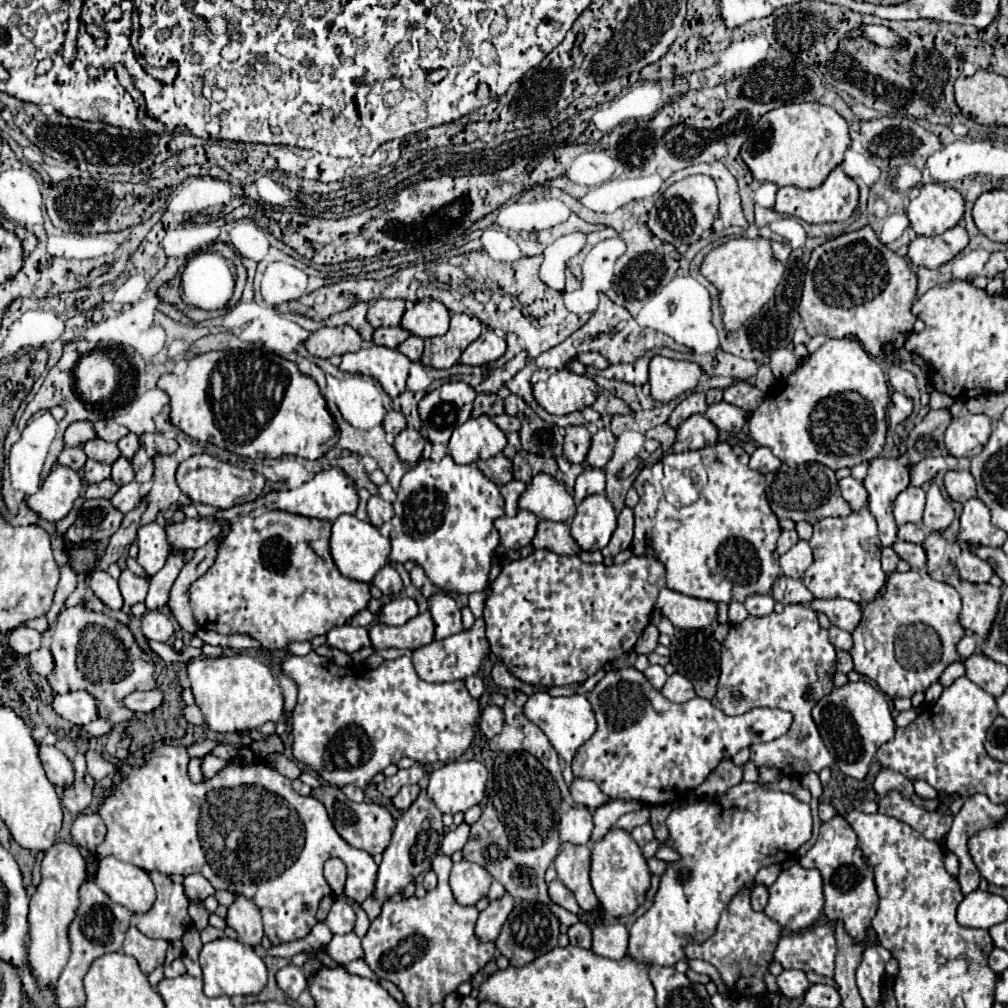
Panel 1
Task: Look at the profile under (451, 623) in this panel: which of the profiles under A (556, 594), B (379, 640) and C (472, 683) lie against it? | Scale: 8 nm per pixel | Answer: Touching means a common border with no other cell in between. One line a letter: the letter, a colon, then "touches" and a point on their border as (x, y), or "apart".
A: apart
B: touches (433, 623)
C: apart

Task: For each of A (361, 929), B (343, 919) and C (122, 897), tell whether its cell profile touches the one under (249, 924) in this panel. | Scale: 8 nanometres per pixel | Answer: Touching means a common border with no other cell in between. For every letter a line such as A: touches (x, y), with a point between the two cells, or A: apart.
A: apart
B: apart
C: apart

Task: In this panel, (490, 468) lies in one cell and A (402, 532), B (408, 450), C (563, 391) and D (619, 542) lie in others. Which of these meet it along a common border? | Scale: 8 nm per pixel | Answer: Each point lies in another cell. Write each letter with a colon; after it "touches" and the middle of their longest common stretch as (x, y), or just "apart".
A: touches (486, 476)
B: apart
C: apart
D: apart

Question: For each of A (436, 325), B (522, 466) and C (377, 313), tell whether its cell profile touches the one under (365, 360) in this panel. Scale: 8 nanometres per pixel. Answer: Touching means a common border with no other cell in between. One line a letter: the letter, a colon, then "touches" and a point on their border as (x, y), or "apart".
A: apart
B: apart
C: apart

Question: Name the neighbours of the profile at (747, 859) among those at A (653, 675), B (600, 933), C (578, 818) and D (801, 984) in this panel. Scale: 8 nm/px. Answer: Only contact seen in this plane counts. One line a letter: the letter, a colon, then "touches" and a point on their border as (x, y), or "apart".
A: apart
B: touches (627, 941)
C: apart
D: apart

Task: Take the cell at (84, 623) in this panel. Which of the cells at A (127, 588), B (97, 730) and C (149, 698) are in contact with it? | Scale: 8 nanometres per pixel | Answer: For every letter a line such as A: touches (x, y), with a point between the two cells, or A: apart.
A: apart
B: touches (107, 721)
C: touches (131, 693)

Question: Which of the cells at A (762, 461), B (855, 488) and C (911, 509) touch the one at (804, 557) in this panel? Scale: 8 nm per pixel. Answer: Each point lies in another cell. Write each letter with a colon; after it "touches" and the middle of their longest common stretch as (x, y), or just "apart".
A: apart
B: apart
C: apart

